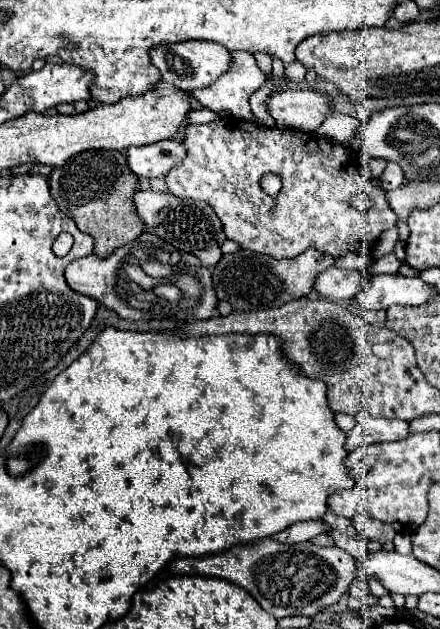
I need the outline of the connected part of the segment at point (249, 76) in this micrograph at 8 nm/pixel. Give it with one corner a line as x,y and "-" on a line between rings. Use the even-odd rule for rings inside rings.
230,52
232,64
226,74
222,74
212,86
194,90
192,96
210,110
228,110
232,116
254,120
250,112
248,98
252,92
260,90
266,82
266,74
258,68
254,54

